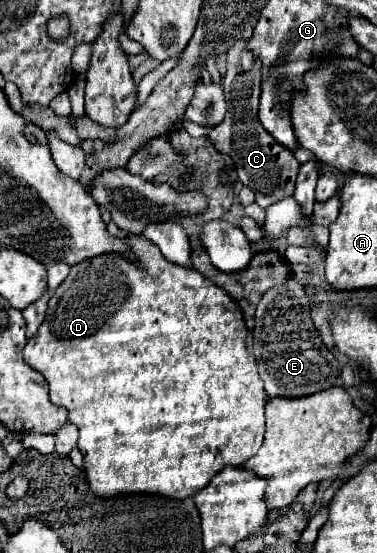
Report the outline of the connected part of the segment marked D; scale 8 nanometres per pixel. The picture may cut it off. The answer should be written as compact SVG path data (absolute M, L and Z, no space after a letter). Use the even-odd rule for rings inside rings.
M142 235L128 237L128 241L132 253L140 259L140 265L130 263L118 255L102 255L72 267L68 279L54 293L50 293L46 319L38 333L28 339L24 347L24 361L34 371L44 375L50 387L50 401L68 409L68 419L78 427L78 449L84 455L86 479L96 497L110 499L114 495L126 493L148 493L170 499L186 499L198 493L198 489L204 489L218 471L228 465L242 467L260 449L264 437L264 407L268 399L262 389L262 379L258 375L256 359L252 353L252 335L248 333L242 311L234 299L198 271L166 261L160 249Z

